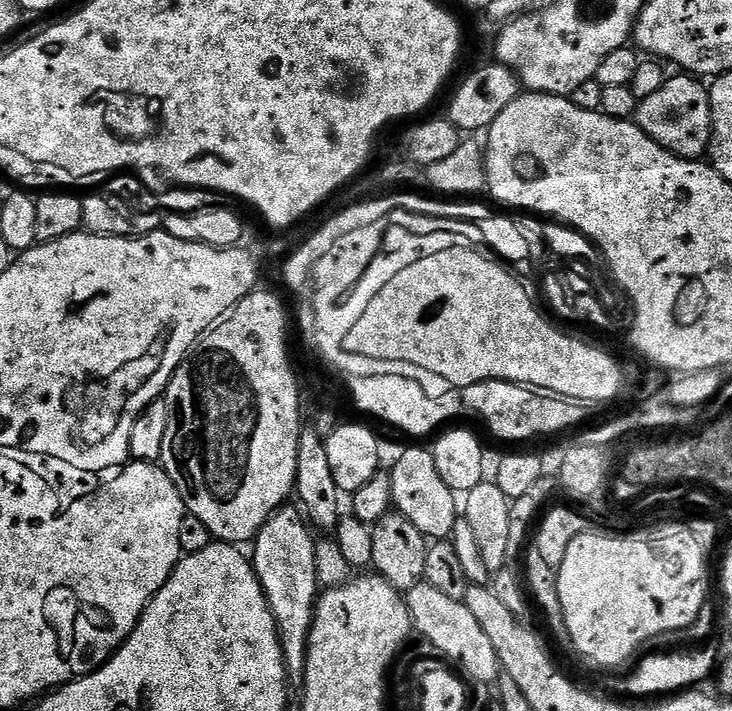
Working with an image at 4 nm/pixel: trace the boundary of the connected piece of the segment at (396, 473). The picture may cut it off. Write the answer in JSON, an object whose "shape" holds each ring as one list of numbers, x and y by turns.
{"shape":[[427,447,408,448,390,468,392,502,395,511,402,513,429,541,447,540,452,535,458,519,458,496,442,482,434,458]]}

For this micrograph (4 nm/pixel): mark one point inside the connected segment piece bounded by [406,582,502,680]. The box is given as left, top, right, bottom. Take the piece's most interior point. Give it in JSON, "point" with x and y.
{"point":[445,622]}

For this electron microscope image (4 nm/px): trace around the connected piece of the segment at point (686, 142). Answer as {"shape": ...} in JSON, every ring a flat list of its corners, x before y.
{"shape":[[676,74,673,78,665,79,662,90,650,94,650,98,639,101,636,105,636,115,634,123,658,142,667,152,672,152,684,160,700,160,707,153,708,143,712,141,712,107,708,97,708,88,699,79,688,74]]}

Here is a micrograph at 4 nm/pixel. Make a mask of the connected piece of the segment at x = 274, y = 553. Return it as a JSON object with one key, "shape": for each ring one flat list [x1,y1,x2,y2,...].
{"shape":[[281,508,269,518,266,526,262,526,251,545,253,548,252,552,250,551,250,559,258,582,268,599,270,610,274,614,288,679,300,682,304,678,308,635,316,613,320,583,316,577,316,540,314,535,312,536,313,529,306,523,305,517,293,508]]}

